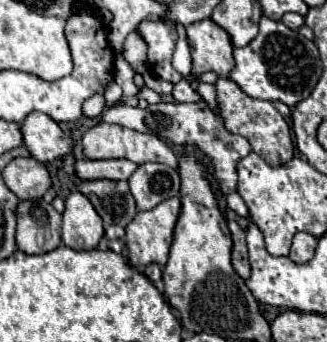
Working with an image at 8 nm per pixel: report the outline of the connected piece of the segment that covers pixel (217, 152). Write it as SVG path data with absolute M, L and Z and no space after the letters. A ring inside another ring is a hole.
M201 101L201 103L157 103L157 105L149 105L147 109L129 107L129 105L119 103L111 109L107 109L99 119L105 123L123 125L123 127L129 127L129 129L135 129L141 133L153 133L153 135L169 139L177 145L185 145L185 143L195 145L197 143L197 147L213 159L215 175L221 181L223 193L235 191L235 187L237 187L237 163L239 163L239 159L243 159L251 153L249 141L241 135L227 133L223 127L223 121L213 115L213 111L207 107L205 101Z

